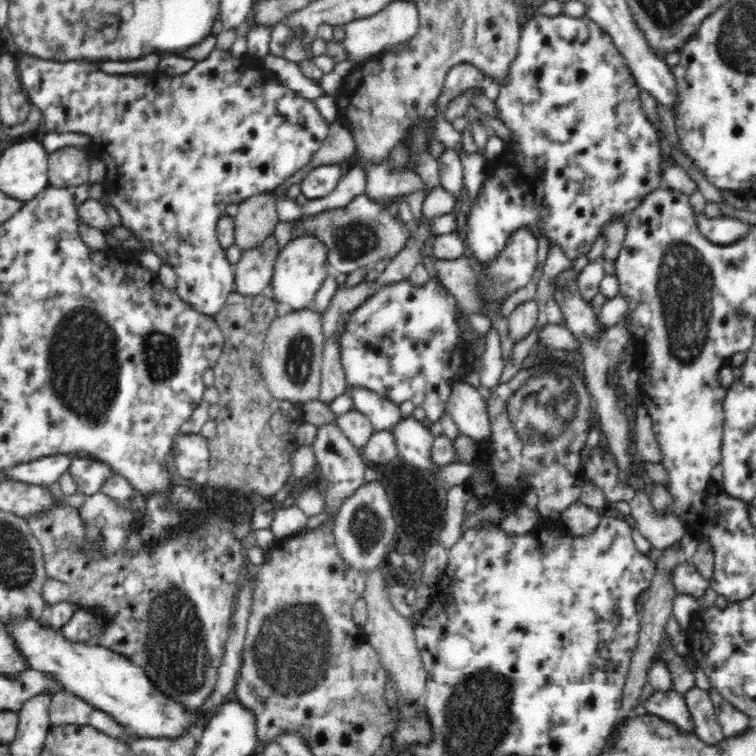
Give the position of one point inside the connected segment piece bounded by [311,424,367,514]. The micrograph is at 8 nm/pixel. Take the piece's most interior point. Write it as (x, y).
(340, 461)

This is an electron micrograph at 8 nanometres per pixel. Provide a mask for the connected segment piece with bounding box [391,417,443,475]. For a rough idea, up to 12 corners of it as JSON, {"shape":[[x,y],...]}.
{"shape":[[416,418],[397,423],[391,434],[398,457],[440,474],[431,458],[435,436]]}

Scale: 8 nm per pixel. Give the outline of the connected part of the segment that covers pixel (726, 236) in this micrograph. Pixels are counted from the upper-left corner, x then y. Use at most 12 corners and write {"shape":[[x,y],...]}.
{"shape":[[732,217],[708,218],[696,223],[706,240],[732,244],[753,227]]}

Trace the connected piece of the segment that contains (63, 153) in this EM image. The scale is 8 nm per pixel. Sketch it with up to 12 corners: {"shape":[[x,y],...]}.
{"shape":[[86,149],[49,153],[49,184],[74,188],[89,183]]}

